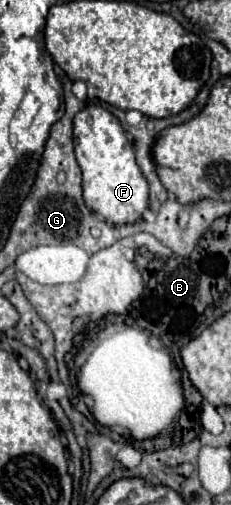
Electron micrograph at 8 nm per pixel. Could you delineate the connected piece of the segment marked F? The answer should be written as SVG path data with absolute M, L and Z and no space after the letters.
M99 104L85 106L73 118L75 156L83 172L83 200L115 226L135 224L149 210L149 184L135 160L135 152L125 148L127 136L117 116Z

